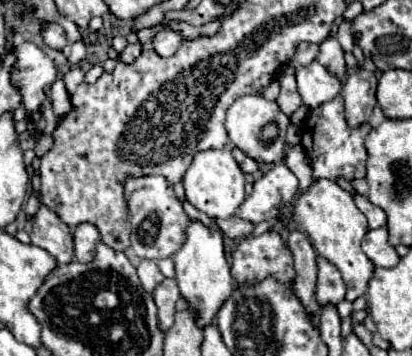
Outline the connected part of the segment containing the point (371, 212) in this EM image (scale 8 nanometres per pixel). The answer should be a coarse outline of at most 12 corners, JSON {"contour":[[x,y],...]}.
{"contour":[[354,195],[356,207],[366,215],[368,227],[386,225],[386,213],[366,197]]}

